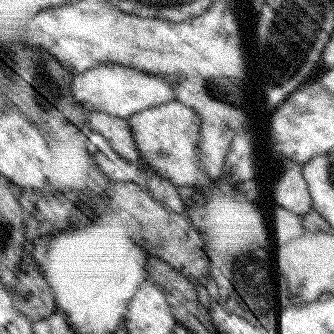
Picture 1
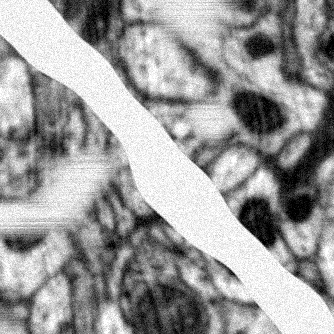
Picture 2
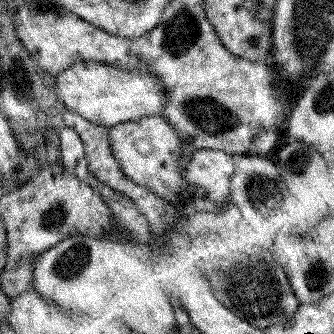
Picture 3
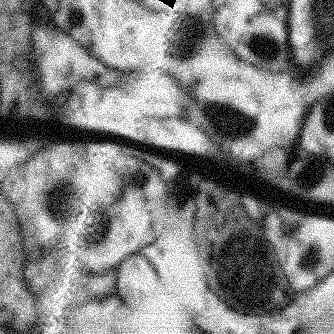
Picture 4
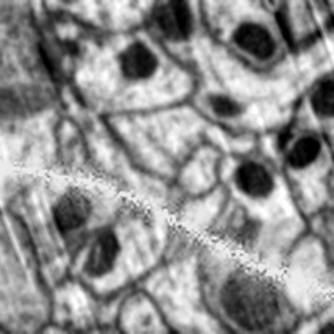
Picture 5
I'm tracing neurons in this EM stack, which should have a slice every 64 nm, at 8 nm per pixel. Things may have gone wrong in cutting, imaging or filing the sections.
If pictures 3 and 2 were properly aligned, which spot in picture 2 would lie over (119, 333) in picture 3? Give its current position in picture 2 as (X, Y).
(20, 327)

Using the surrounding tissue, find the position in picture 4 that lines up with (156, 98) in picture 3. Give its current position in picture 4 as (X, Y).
(159, 98)

